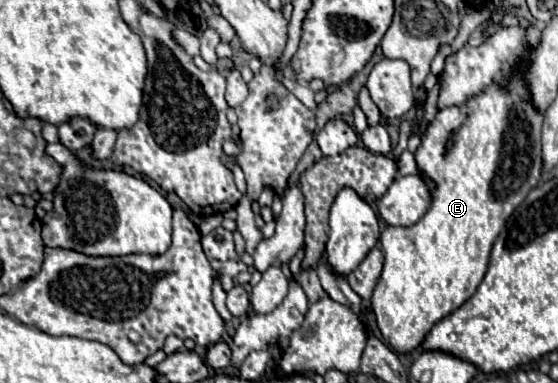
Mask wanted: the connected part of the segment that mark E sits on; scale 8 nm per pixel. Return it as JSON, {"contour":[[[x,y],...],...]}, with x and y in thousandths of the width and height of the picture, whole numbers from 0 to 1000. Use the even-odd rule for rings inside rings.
{"contour":[[[914,191],[907,211],[900,217],[885,217],[878,227],[871,227],[864,243],[857,243],[853,253],[839,258],[835,274],[828,279],[803,279],[803,285],[792,285],[785,290],[781,311],[767,326],[760,358],[756,358],[756,373],[749,384],[749,394],[742,399],[746,405],[746,420],[749,420],[749,436],[760,446],[763,462],[771,462],[774,473],[781,473],[781,493],[774,493],[774,540],[767,546],[767,556],[738,593],[690,593],[681,614],[681,634],[685,634],[685,655],[688,655],[688,708],[677,728],[677,744],[670,755],[670,770],[667,770],[667,786],[663,786],[663,802],[670,812],[670,828],[674,828],[674,849],[685,869],[685,880],[692,885],[692,896],[710,916],[710,922],[738,922],[746,906],[756,901],[760,880],[771,869],[771,859],[778,854],[778,843],[785,843],[789,833],[796,833],[803,817],[817,812],[832,786],[839,786],[839,775],[846,775],[846,765],[853,760],[853,749],[860,744],[860,734],[867,728],[867,713],[875,702],[875,681],[878,681],[878,655],[882,655],[882,640],[892,619],[892,608],[900,603],[903,582],[910,577],[910,567],[921,556],[921,546],[939,525],[939,514],[950,504],[950,493],[961,488],[964,467],[968,467],[968,452],[971,452],[971,379],[968,379],[968,337],[971,337],[971,295],[964,295],[957,279],[953,279],[953,264],[950,264],[950,243],[946,243],[946,227],[939,217],[939,206],[925,191]],[[803,352],[814,352],[814,379],[806,394],[799,394],[799,368],[803,368]]]}

